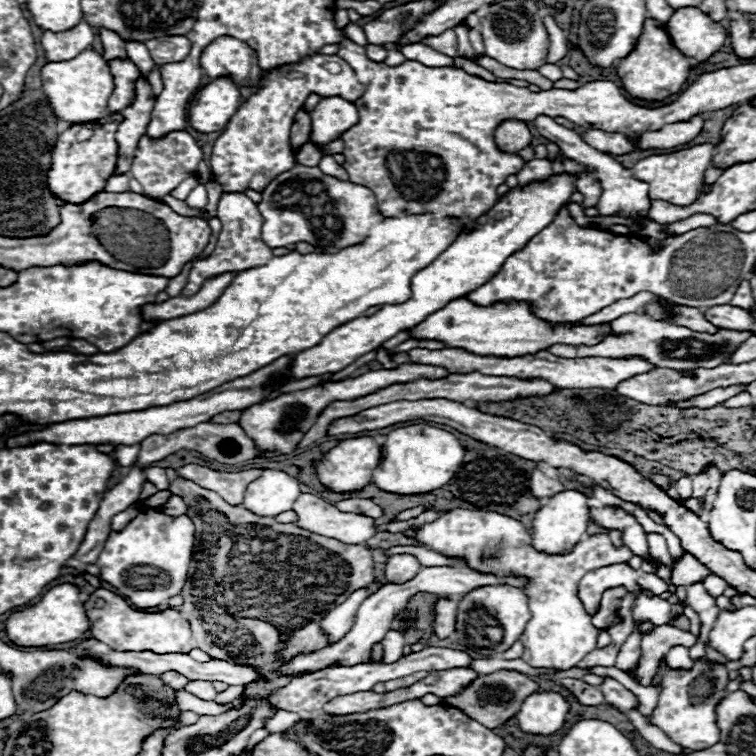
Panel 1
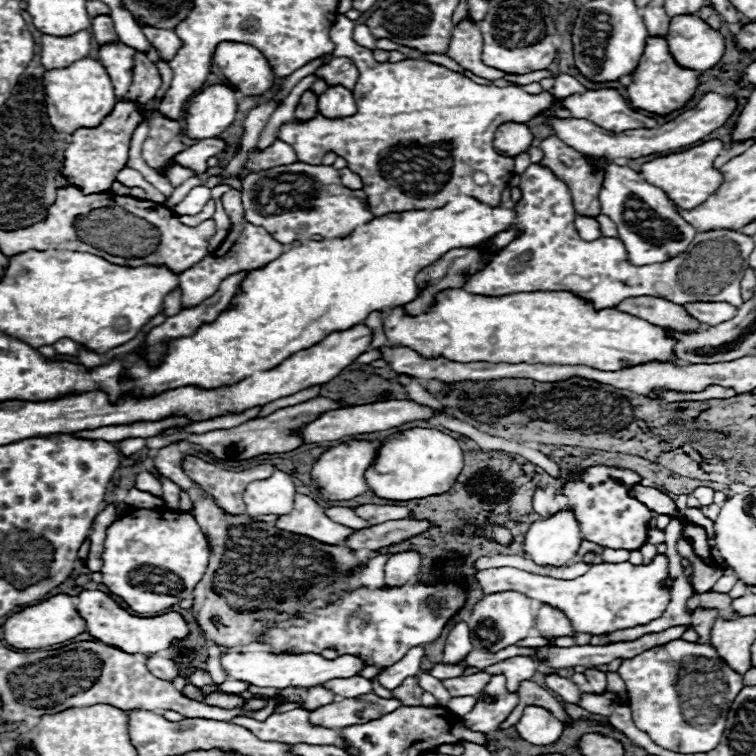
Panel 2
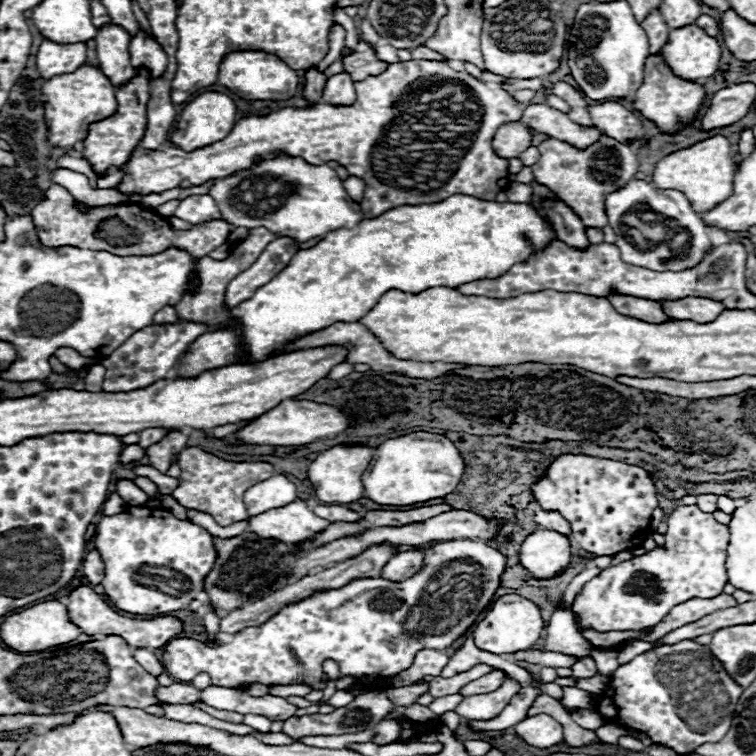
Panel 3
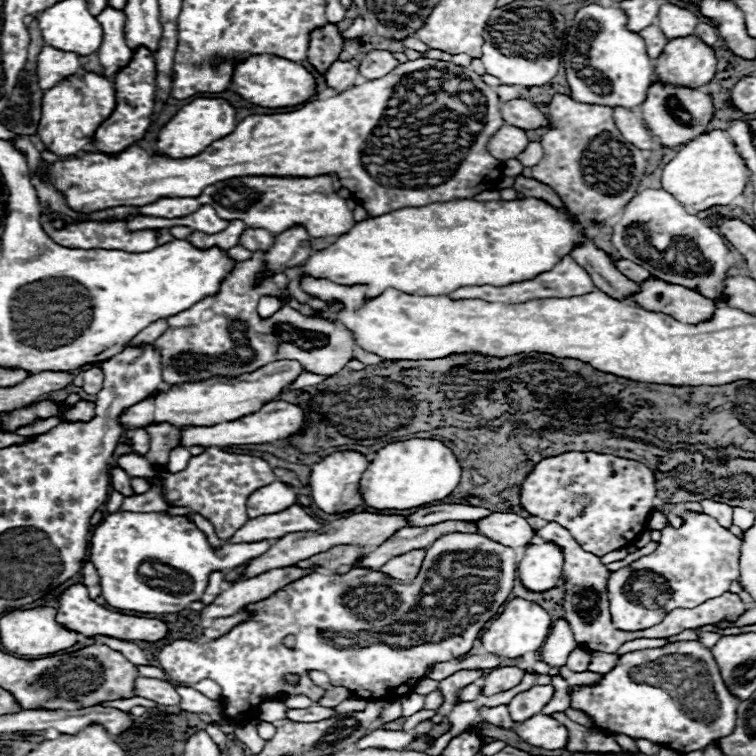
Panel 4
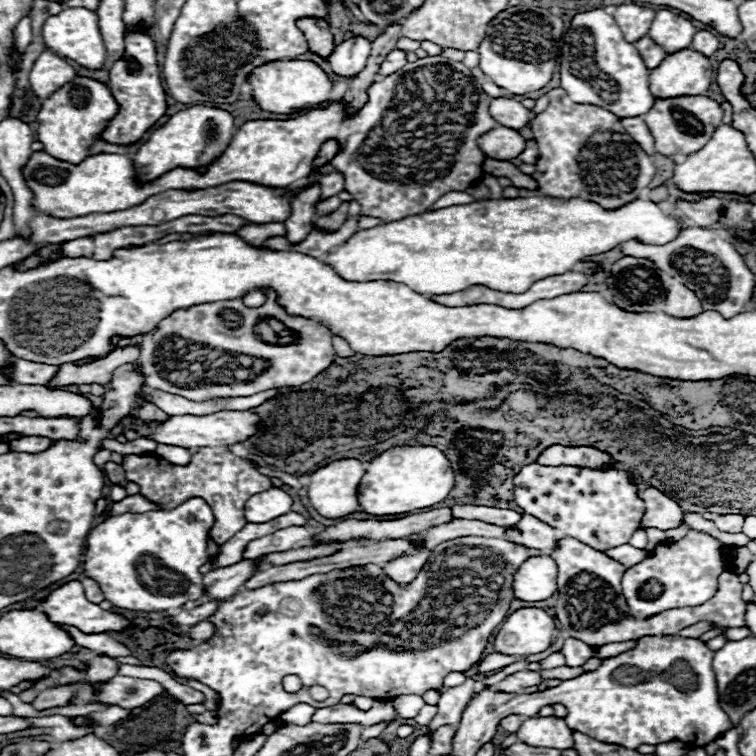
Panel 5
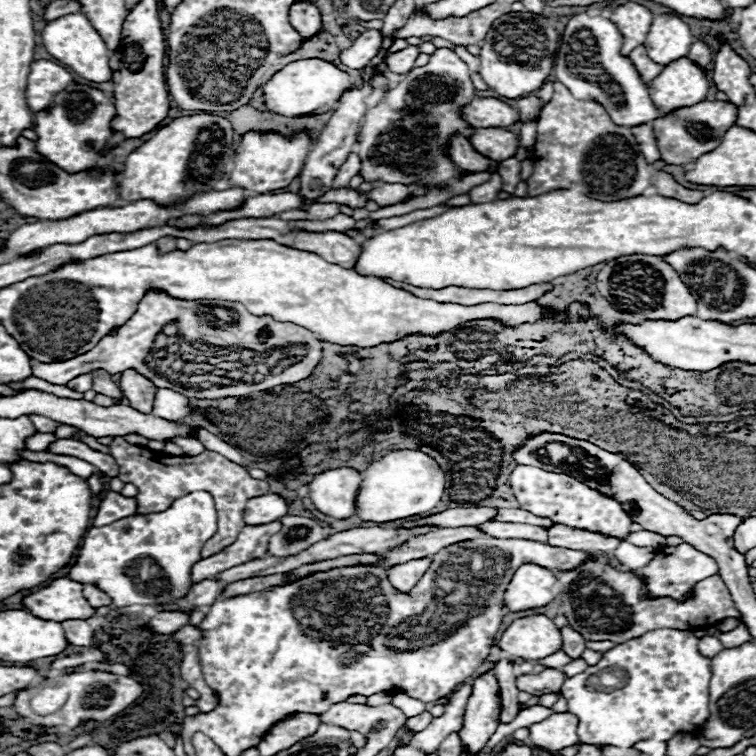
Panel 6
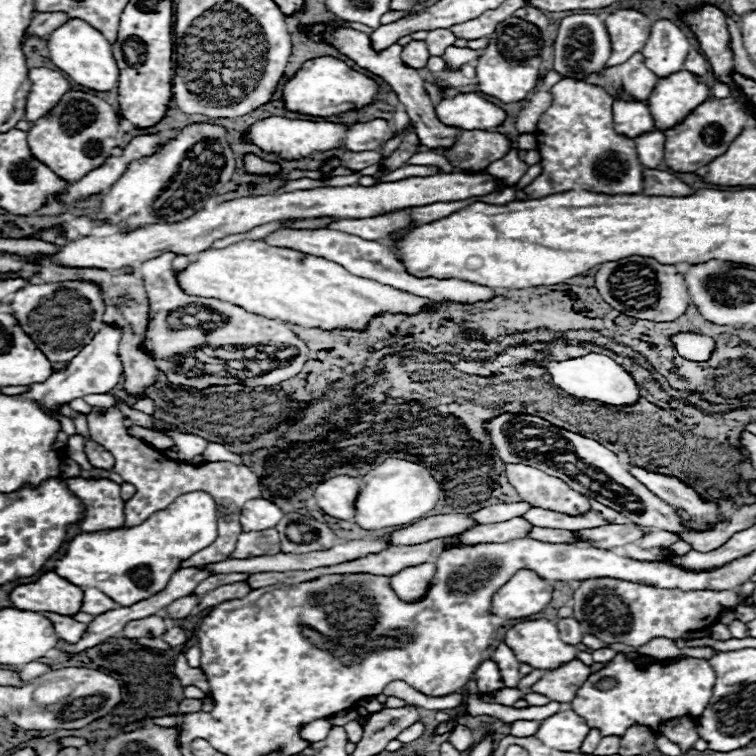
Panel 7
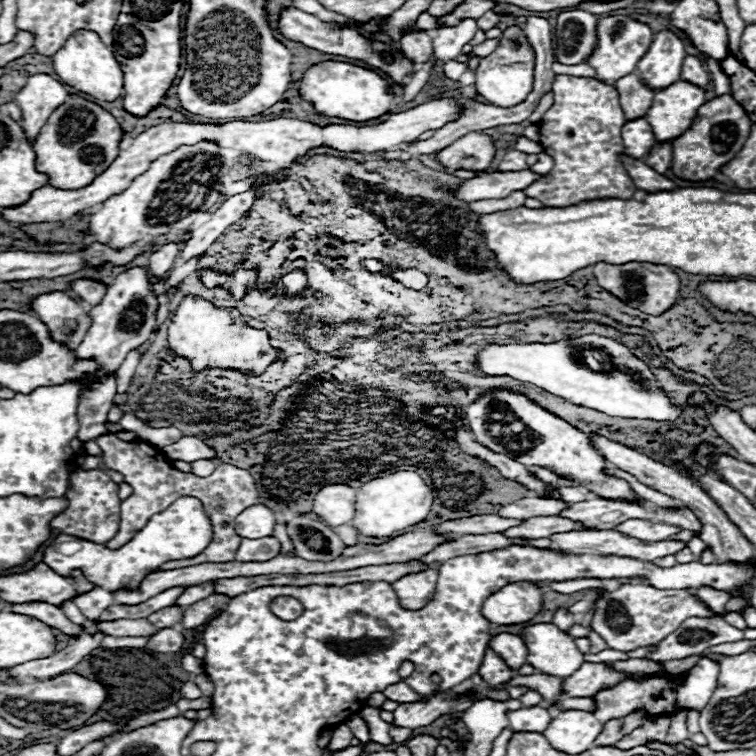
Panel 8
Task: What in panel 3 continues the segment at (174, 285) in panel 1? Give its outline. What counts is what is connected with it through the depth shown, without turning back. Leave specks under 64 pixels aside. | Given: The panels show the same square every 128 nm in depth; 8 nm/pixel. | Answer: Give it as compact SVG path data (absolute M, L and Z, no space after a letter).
M162 308L156 316L154 316L154 324L174 324L176 322L176 312L174 308Z

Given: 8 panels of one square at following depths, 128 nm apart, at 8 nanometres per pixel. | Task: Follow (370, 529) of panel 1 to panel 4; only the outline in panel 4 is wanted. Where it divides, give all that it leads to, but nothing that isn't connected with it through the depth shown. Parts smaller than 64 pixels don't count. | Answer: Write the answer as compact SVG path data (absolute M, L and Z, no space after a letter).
M300 506L286 508L284 512L276 512L272 516L258 516L254 520L248 520L228 542L240 544L240 542L258 542L258 540L278 540L292 532L308 532L318 530L320 524L306 514Z

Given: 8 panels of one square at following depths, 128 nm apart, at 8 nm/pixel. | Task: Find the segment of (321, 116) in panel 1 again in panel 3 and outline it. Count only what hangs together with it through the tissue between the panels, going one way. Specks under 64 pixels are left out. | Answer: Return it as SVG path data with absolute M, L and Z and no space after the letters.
M340 72L340 74L330 76L324 86L322 100L328 104L352 104L356 100L352 76L348 72Z

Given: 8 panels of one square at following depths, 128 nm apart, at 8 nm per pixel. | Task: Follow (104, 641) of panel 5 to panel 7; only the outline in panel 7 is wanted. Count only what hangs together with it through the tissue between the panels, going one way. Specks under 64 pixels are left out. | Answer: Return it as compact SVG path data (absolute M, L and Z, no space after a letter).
M44 612L44 616L54 624L58 636L70 644L78 642L86 630L86 624L82 622L74 622L70 616L62 616L62 614L54 614L54 612Z

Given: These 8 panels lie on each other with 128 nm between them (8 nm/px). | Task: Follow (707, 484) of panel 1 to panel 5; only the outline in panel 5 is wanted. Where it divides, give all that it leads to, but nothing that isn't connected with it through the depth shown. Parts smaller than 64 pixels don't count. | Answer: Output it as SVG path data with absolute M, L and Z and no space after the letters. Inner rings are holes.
M704 513L704 517L715 523L718 530L723 532L742 532L744 526L744 518L738 514L714 515L712 513ZM690 530L682 540L660 544L640 564L626 570L622 578L622 590L628 606L638 618L646 618L670 608L700 606L716 592L718 576L724 572L724 556L720 542L710 534Z

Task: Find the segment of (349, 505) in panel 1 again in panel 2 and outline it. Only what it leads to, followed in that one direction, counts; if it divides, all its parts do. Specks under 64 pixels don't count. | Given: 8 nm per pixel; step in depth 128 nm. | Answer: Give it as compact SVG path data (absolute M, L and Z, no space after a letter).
M364 504L354 508L360 518L364 518L370 524L382 524L388 520L402 520L410 518L412 510L406 506L376 506L376 504Z

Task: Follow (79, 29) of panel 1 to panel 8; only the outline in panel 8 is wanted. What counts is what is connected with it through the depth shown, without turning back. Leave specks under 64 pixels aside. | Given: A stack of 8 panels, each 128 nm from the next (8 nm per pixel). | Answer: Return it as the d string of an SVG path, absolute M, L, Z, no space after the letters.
M34 74L14 100L22 110L22 120L18 124L26 130L26 138L34 142L48 116L68 100L68 92L56 78L48 74Z

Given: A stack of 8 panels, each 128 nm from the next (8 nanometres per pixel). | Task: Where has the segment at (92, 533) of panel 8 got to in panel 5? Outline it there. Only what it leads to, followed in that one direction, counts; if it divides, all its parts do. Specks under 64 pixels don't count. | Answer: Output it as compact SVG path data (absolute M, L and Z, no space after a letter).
M136 494L113 503L109 509L108 516L120 516L120 514L126 514L126 512L142 514L142 512L148 512L148 510L158 510L158 506L148 502L141 494Z

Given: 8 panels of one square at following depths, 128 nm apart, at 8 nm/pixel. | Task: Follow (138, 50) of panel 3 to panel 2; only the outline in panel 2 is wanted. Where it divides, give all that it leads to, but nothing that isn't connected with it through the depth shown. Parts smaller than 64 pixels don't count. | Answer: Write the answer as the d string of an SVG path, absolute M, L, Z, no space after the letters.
M136 52L134 76L132 76L132 84L128 90L128 98L136 100L136 102L140 102L140 106L144 106L146 102L150 102L156 96L160 82L162 82L162 78L160 78L156 64L150 62L144 52Z

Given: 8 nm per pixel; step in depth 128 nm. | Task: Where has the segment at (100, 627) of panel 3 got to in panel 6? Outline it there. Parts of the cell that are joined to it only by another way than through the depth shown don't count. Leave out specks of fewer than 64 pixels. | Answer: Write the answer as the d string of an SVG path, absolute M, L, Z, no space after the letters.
M56 578L48 586L24 596L24 608L44 620L88 620L94 608L82 594L82 584L70 578Z

